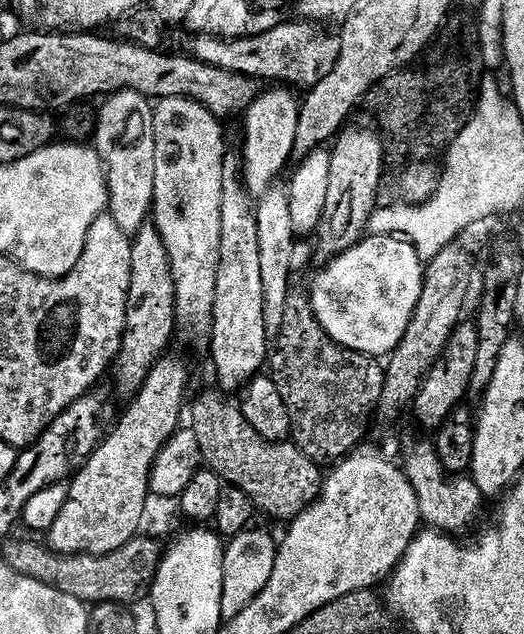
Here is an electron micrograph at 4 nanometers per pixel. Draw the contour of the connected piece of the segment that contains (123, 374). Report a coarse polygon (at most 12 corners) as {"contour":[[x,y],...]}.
{"contour":[[153,224],[132,236],[114,378],[126,400],[171,349],[176,288]]}

